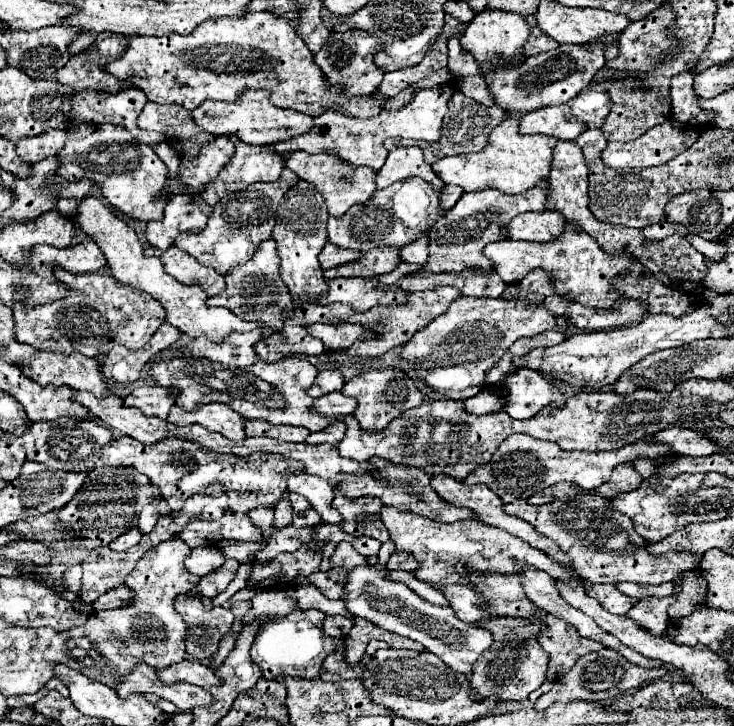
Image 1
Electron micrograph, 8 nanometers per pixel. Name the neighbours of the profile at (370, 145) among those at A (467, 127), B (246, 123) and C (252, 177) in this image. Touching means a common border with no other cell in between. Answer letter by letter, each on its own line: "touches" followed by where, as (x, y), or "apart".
A: touches (422, 139)
B: touches (297, 135)
C: touches (277, 152)

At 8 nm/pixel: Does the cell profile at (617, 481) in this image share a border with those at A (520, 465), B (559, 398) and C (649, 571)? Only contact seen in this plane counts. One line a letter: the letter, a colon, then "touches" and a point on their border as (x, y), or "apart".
A: touches (610, 474)
B: apart
C: touches (602, 497)

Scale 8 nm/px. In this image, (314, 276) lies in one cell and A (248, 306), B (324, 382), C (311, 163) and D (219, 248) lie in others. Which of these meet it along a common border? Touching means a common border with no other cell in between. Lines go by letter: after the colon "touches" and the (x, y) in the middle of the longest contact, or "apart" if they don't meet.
A: touches (279, 271)
B: apart
C: touches (319, 193)
D: touches (278, 205)

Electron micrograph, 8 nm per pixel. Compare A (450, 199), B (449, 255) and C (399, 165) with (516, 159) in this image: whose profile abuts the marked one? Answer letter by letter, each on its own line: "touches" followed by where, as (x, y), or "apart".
A: touches (455, 185)
B: touches (505, 192)
C: touches (436, 174)

